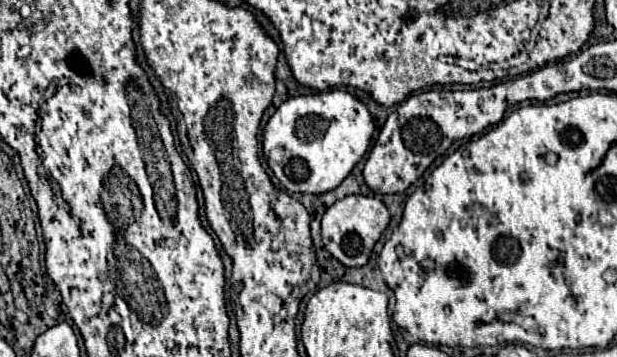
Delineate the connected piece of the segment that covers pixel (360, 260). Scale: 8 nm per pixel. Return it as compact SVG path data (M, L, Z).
M348 195L330 205L322 217L322 241L328 253L346 267L362 267L368 263L372 247L390 223L390 213L380 197Z

